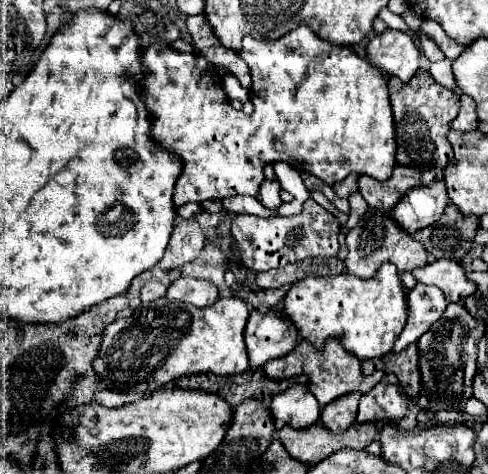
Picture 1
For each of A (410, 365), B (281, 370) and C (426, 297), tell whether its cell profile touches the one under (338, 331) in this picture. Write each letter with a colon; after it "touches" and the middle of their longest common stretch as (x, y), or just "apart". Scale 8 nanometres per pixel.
A: touches (377, 357)
B: touches (324, 346)
C: touches (405, 320)

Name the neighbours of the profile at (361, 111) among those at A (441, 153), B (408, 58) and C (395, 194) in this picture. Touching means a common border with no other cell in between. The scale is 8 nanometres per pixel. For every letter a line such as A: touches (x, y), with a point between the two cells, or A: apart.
A: touches (393, 121)
B: touches (371, 64)
C: touches (378, 179)

